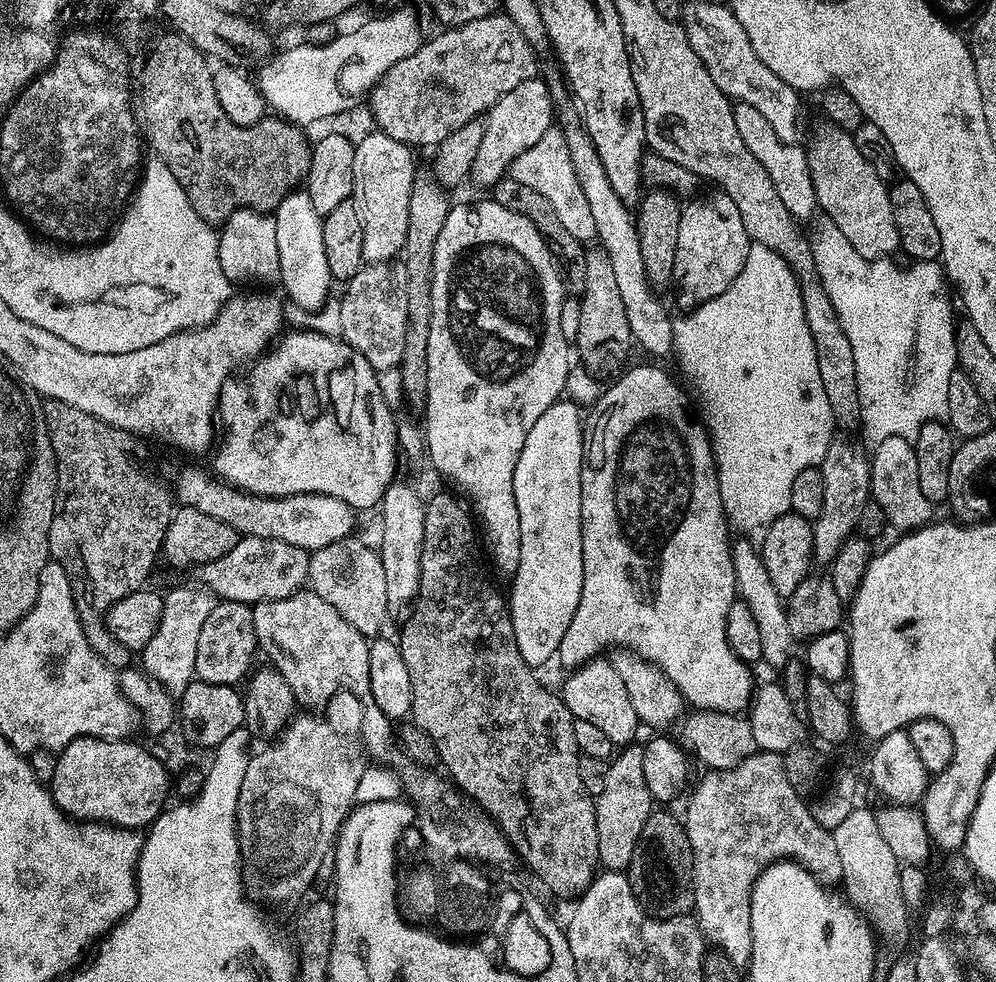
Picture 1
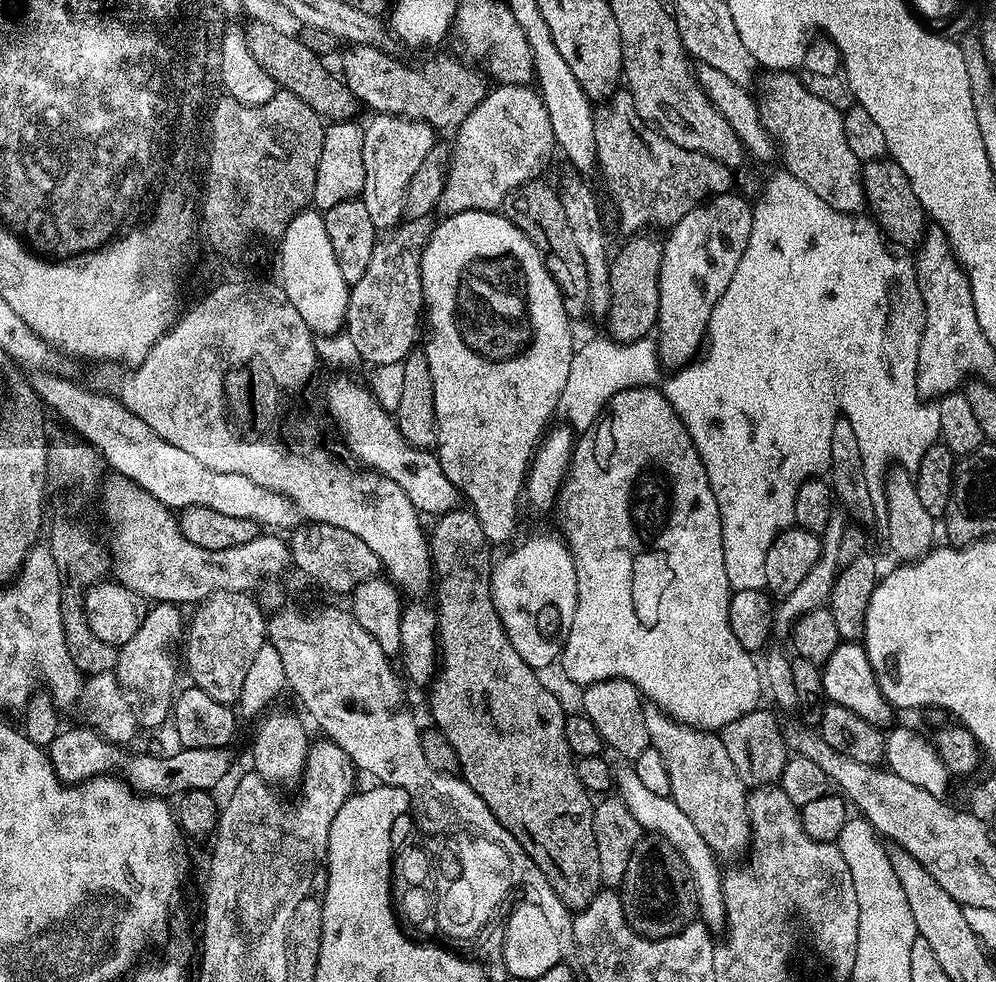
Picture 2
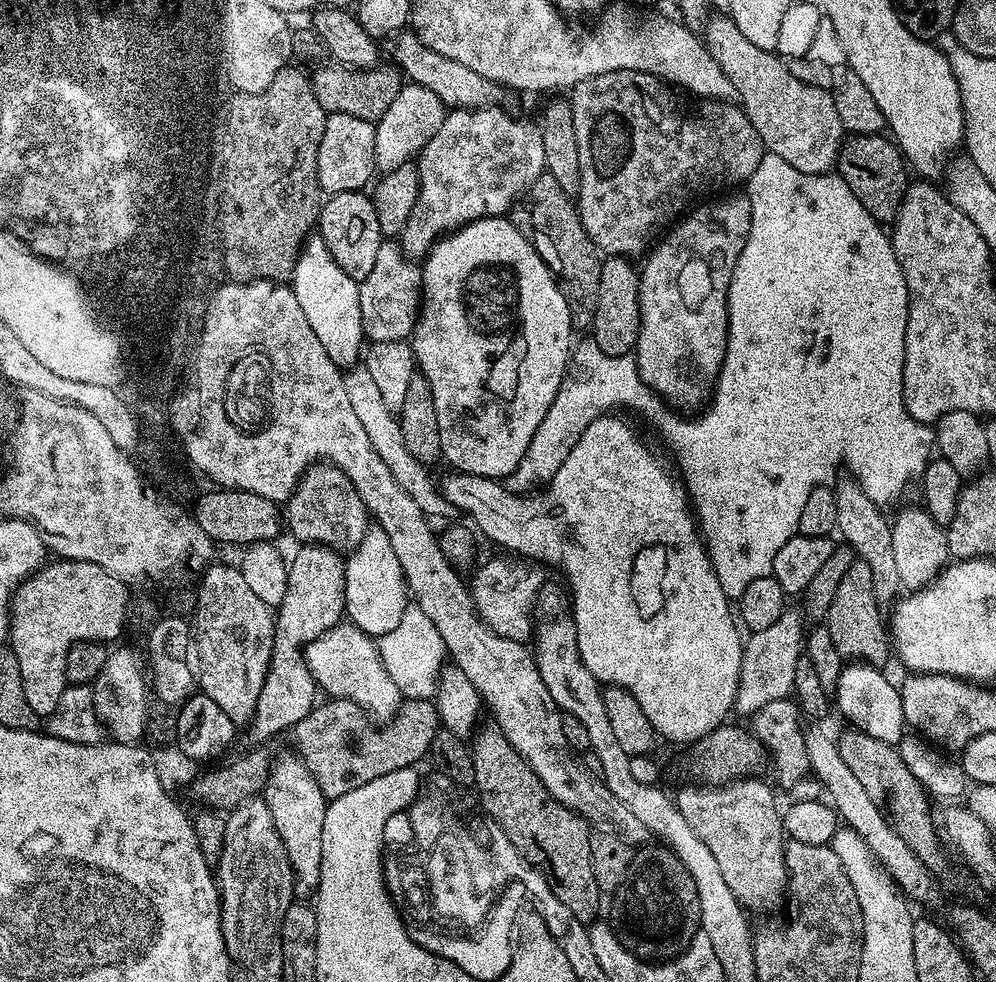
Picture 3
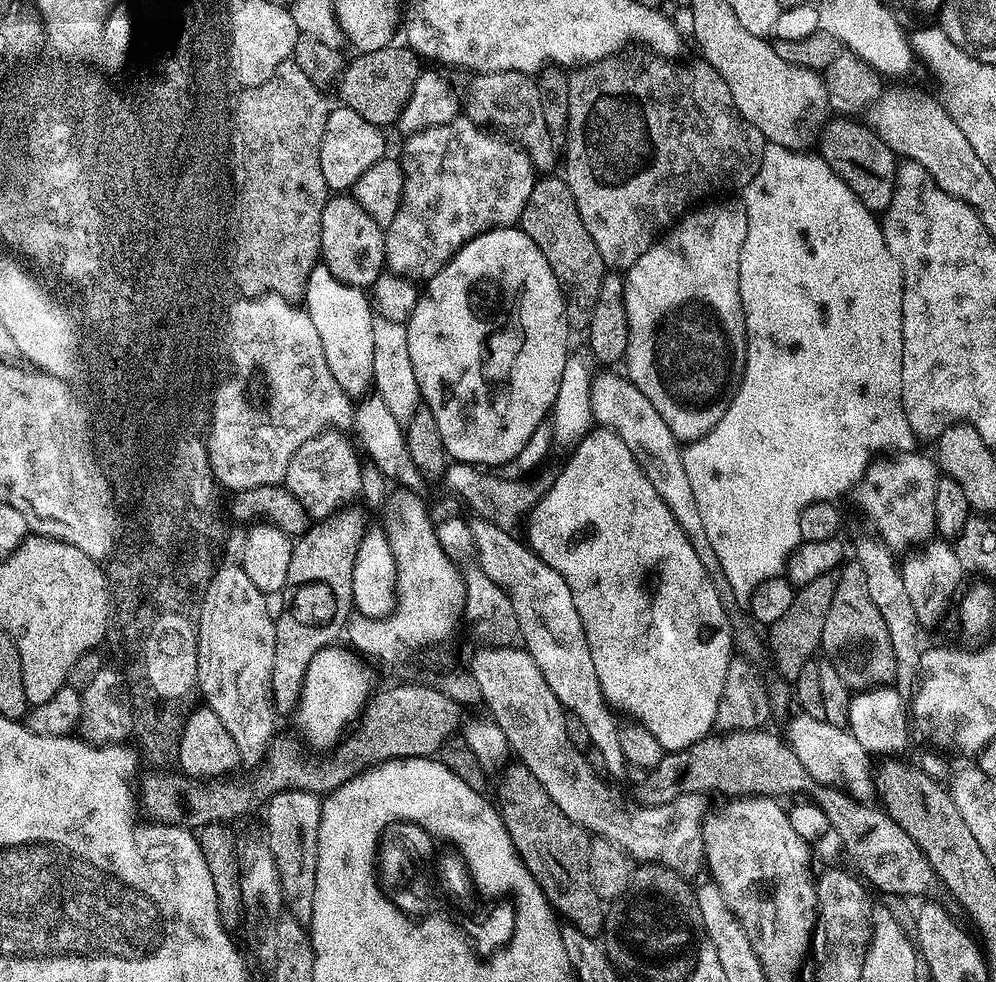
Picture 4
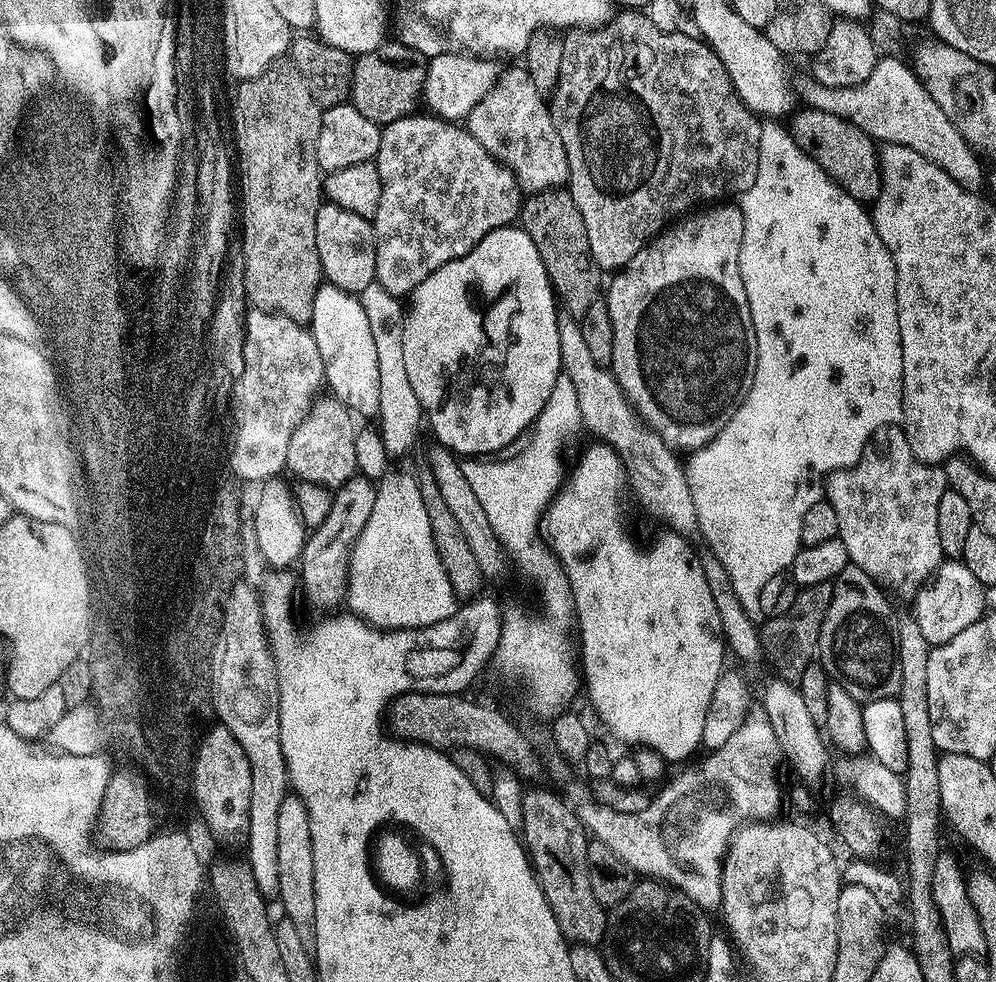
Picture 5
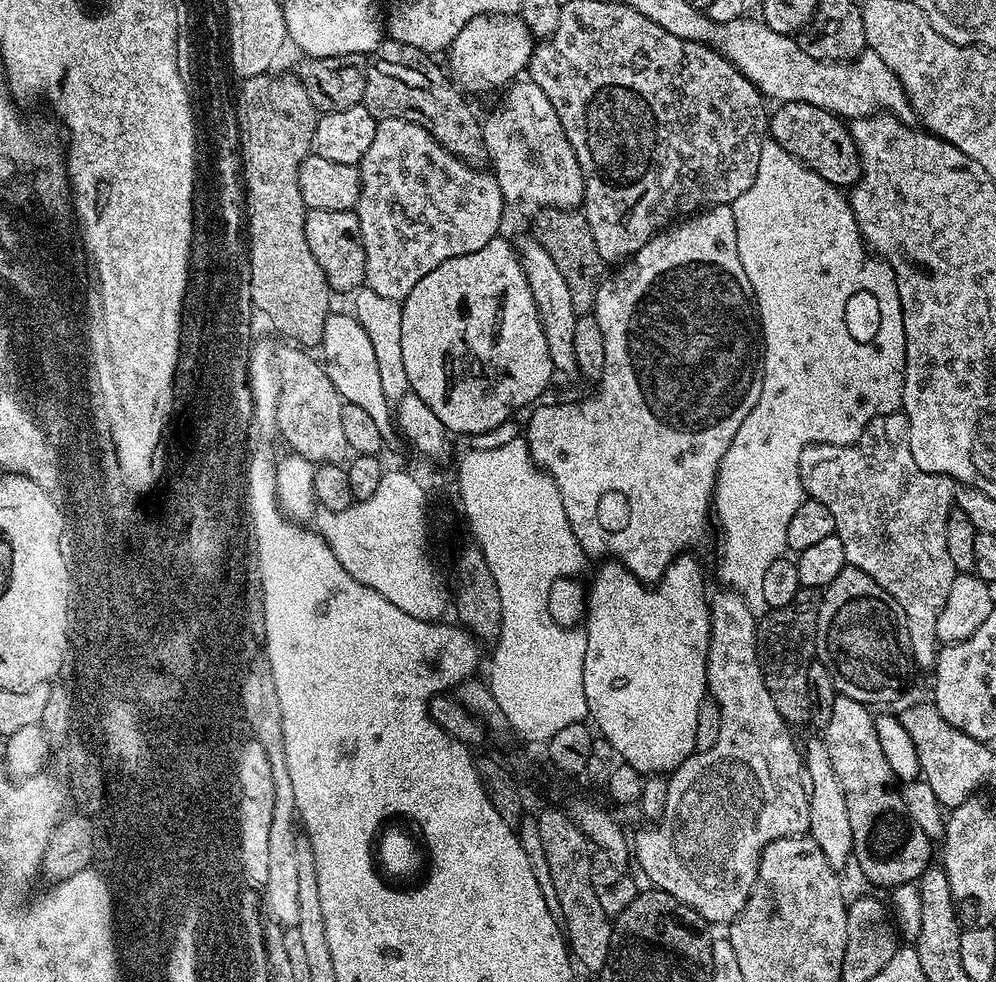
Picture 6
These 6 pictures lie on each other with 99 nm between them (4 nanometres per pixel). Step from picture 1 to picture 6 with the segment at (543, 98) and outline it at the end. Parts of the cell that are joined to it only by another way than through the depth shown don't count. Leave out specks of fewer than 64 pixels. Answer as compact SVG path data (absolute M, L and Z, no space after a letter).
M402 118L377 120L374 142L370 142L370 150L366 150L358 167L360 170L360 197L354 211L362 226L362 246L366 250L366 274L364 275L366 287L374 290L375 293L403 302L410 294L410 290L414 290L414 286L418 286L418 282L422 282L422 278L426 278L426 274L430 274L430 270L438 270L438 266L442 266L442 262L446 262L450 258L458 258L462 254L474 254L478 250L482 250L482 246L486 246L486 242L497 239L499 232L496 231L500 228L500 219L503 218L504 212L506 213L506 205L495 175L488 170L480 172L484 170L477 170L473 165L450 154L450 150L443 148L429 132L422 130L422 126L414 126L414 122L402 122Z

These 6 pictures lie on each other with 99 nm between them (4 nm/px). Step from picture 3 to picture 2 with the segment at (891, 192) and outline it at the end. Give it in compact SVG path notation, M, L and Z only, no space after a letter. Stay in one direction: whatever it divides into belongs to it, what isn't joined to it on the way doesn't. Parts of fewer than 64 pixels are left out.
M891 158L870 160L863 165L862 179L864 181L864 203L867 210L872 211L871 219L881 233L893 245L901 244L904 248L912 249L919 247L928 228L927 213L915 197L914 190L910 186L910 178L906 178L902 166L898 166Z

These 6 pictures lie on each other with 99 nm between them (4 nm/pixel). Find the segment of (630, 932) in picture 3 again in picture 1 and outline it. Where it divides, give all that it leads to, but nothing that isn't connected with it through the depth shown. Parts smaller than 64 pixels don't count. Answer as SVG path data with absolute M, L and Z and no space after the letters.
M653 811L646 826L642 826L642 834L638 838L638 846L634 846L634 858L630 858L626 875L632 893L647 915L669 920L675 916L687 916L693 911L692 851L690 838L679 815Z

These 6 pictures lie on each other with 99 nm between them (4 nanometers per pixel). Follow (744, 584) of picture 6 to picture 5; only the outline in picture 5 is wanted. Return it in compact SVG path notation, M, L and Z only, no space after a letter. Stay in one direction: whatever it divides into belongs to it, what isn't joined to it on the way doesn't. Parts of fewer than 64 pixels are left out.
M768 118L760 125L760 141L758 142L758 178L754 178L754 186L750 186L750 190L746 190L739 197L738 206L742 210L742 218L744 219L744 229L742 230L742 238L740 239L740 273L742 274L742 286L746 286L746 298L750 302L750 318L754 322L754 334L756 335L756 345L758 346L758 362L754 370L754 382L750 386L750 394L746 394L746 398L742 402L742 406L738 406L738 410L734 410L734 418L730 418L730 422L724 429L715 436L711 443L705 448L697 449L686 462L686 471L688 474L688 485L690 486L690 494L694 498L694 514L696 521L700 527L699 535L704 536L707 551L713 552L716 559L726 570L729 580L732 583L734 594L738 596L738 602L742 603L742 610L746 616L750 618L757 626L763 625L766 617L762 614L762 604L760 597L762 589L766 587L769 578L774 578L774 574L779 572L788 572L791 569L794 558L800 552L802 547L800 539L802 538L802 518L806 515L806 510L810 510L810 506L814 506L825 495L826 488L823 483L816 484L816 479L827 477L829 472L836 472L839 468L848 468L852 464L860 461L860 456L864 452L864 448L868 444L868 439L875 434L879 428L887 424L900 424L904 419L904 407L902 406L902 334L898 330L898 298L896 297L896 267L894 266L894 258L892 252L882 242L882 238L878 238L878 230L874 226L869 209L863 203L854 198L850 198L850 194L846 194L846 190L842 190L837 184L824 173L818 166L818 162L814 162L814 158L810 158L798 146L798 142L794 142L791 131L787 127L784 128L779 119Z

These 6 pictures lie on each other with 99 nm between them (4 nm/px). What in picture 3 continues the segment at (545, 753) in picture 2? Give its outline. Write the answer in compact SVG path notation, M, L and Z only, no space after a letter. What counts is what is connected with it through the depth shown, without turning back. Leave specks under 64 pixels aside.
M481 727L471 741L470 751L474 791L480 795L481 806L492 815L491 823L500 827L517 853L543 874L550 890L558 894L574 918L595 921L599 917L596 915L600 912L602 893L598 882L594 882L594 866L590 862L592 832L589 821L562 806L562 802L542 786L538 774L534 774L528 761L510 746L499 728Z

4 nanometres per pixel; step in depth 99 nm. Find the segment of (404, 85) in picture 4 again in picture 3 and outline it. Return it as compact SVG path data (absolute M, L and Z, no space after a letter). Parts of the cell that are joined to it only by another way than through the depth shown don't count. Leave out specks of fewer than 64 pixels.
M335 62L325 63L310 76L314 98L318 98L318 106L322 106L325 114L354 114L354 118L366 118L377 121L390 110L390 102L398 98L402 87L402 73L391 63L381 63L375 68L346 68Z

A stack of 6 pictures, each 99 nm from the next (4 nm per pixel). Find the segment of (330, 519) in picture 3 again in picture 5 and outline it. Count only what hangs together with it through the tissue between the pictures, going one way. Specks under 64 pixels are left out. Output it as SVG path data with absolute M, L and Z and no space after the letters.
M328 398L329 400L317 399L315 403L304 414L304 419L296 425L294 434L290 438L288 447L287 471L293 472L297 476L297 481L306 483L318 483L328 489L340 488L351 476L357 475L355 462L355 436L358 431L357 425L352 425L354 421L353 413L349 412L339 400Z

